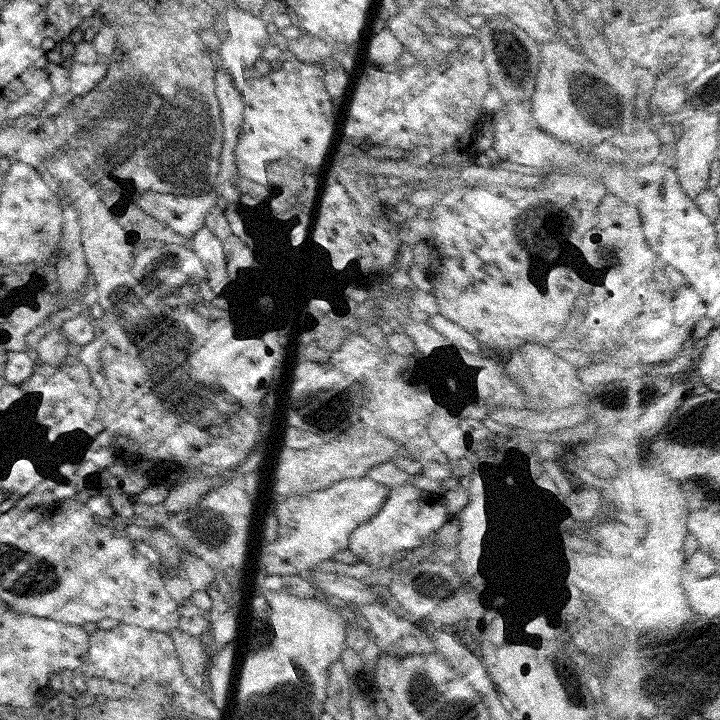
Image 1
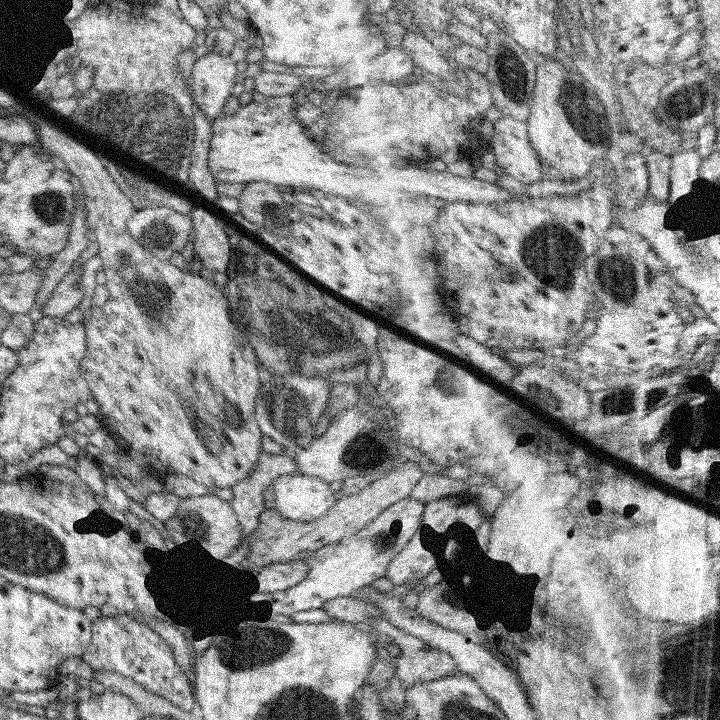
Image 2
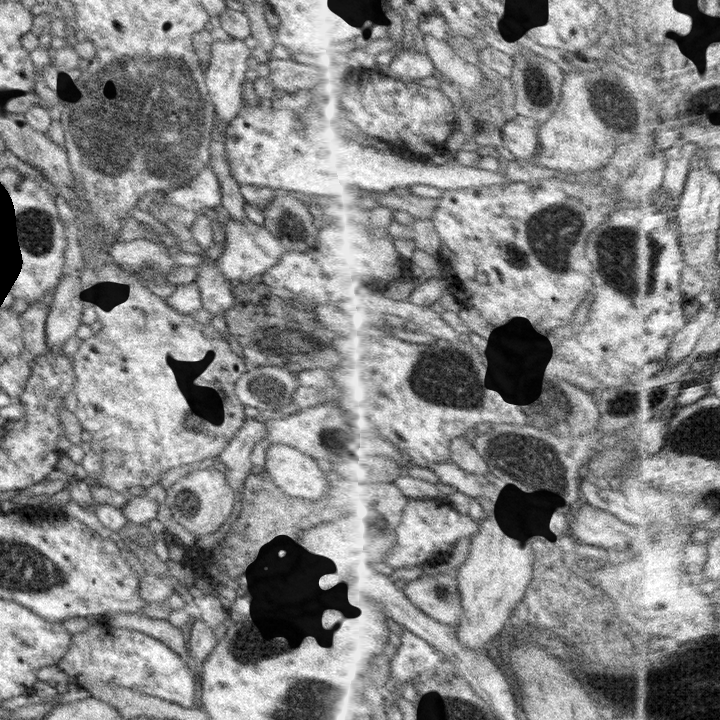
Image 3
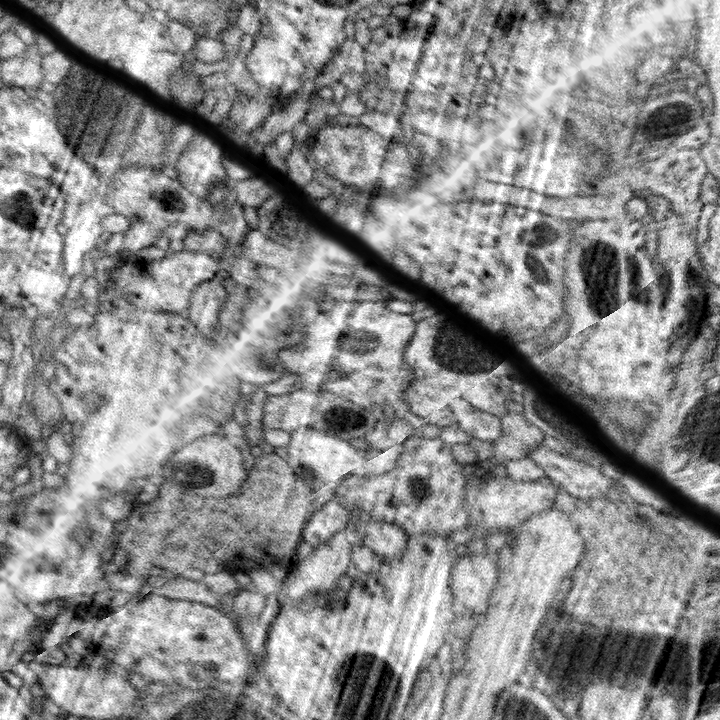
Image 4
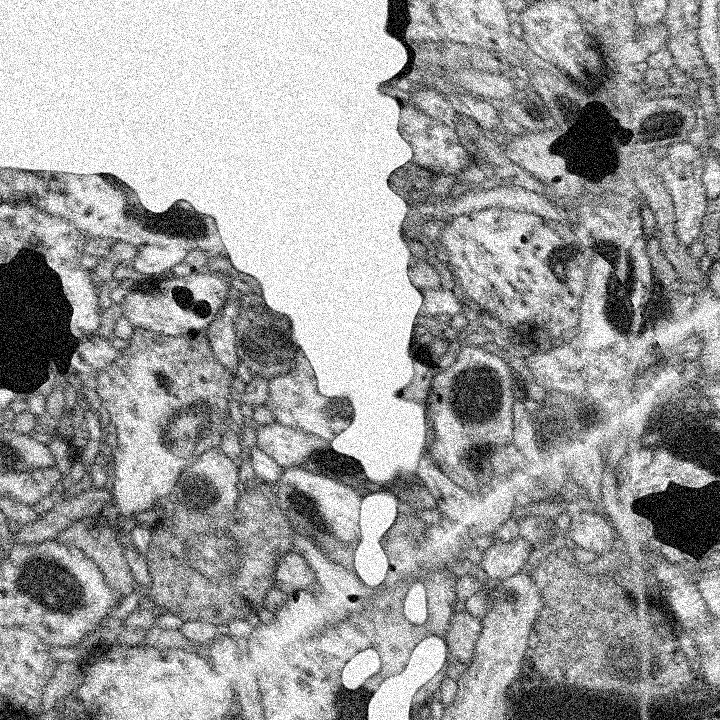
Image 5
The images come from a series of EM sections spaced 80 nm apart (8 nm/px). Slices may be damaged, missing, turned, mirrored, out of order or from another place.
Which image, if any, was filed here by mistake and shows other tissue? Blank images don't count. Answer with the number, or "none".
none

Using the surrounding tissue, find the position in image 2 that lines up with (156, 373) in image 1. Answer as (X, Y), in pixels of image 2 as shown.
(148, 341)

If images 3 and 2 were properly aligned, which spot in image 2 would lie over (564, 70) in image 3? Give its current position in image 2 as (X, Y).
(539, 72)

